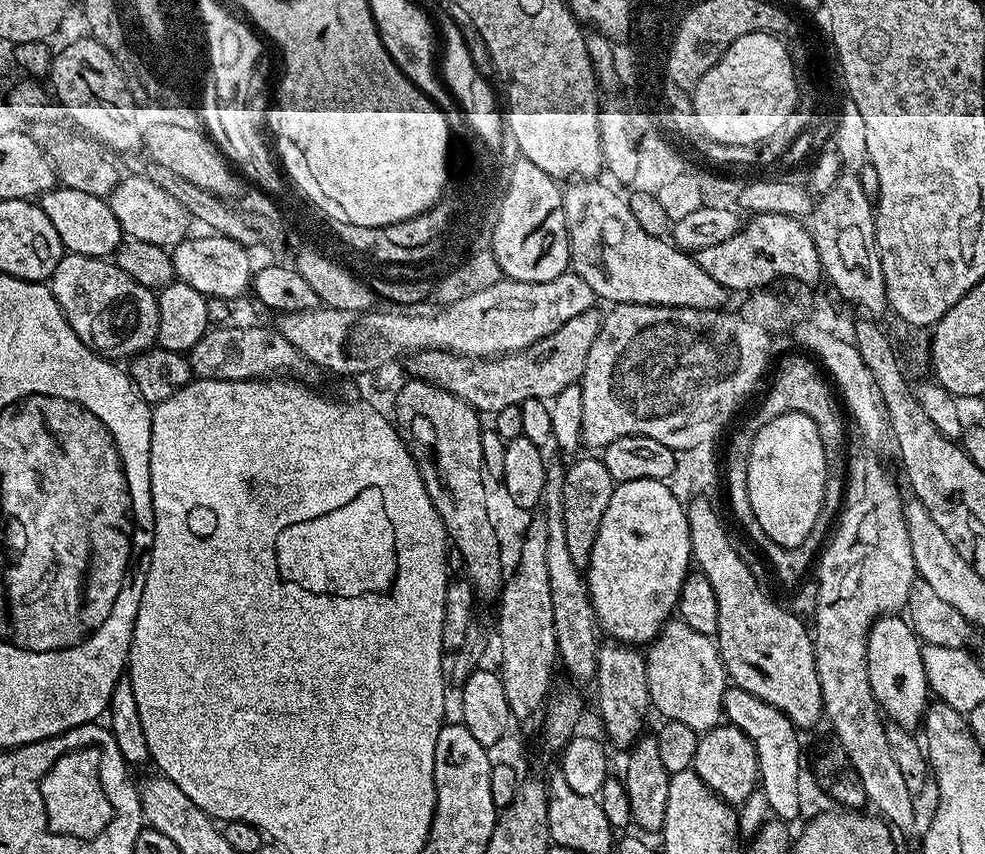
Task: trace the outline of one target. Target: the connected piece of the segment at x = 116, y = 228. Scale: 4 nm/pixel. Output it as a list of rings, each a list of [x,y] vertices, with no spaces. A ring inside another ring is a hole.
[[[57,186],[39,197],[38,203],[46,218],[50,218],[54,230],[58,230],[58,238],[68,252],[108,258],[120,247],[120,223],[118,218],[114,218],[114,210],[110,210],[107,199],[86,194],[85,191]]]

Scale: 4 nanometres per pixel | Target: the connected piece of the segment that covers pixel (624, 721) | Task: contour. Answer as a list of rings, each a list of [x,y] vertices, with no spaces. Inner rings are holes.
[[[619,642],[601,643],[597,650],[597,672],[594,681],[604,732],[621,750],[627,750],[645,731],[644,719],[652,708],[647,686],[647,662],[639,647]]]

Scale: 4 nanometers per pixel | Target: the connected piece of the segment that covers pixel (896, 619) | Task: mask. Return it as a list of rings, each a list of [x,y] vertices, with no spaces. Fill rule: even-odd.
[[[903,615],[881,616],[873,624],[868,635],[868,677],[877,704],[891,723],[909,730],[921,727],[930,703],[924,649],[920,637]]]

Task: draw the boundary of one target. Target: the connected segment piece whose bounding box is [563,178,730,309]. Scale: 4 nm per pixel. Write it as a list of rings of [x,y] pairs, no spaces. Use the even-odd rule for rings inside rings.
[[[593,178],[590,180],[577,179],[575,182],[569,183],[563,189],[564,194],[564,213],[566,214],[566,230],[568,231],[568,245],[570,246],[570,261],[571,271],[576,272],[582,278],[582,282],[586,282],[586,286],[590,286],[590,290],[601,301],[612,300],[613,305],[618,304],[661,304],[663,308],[718,308],[723,309],[724,304],[730,297],[729,289],[721,286],[718,282],[714,282],[714,278],[710,278],[710,274],[706,274],[706,270],[702,270],[702,266],[698,266],[698,262],[687,252],[681,252],[675,244],[667,239],[651,236],[646,234],[642,227],[638,226],[638,221],[630,212],[630,206],[627,199],[623,195],[621,197],[612,188],[607,188],[604,184],[599,184],[599,179]]]

